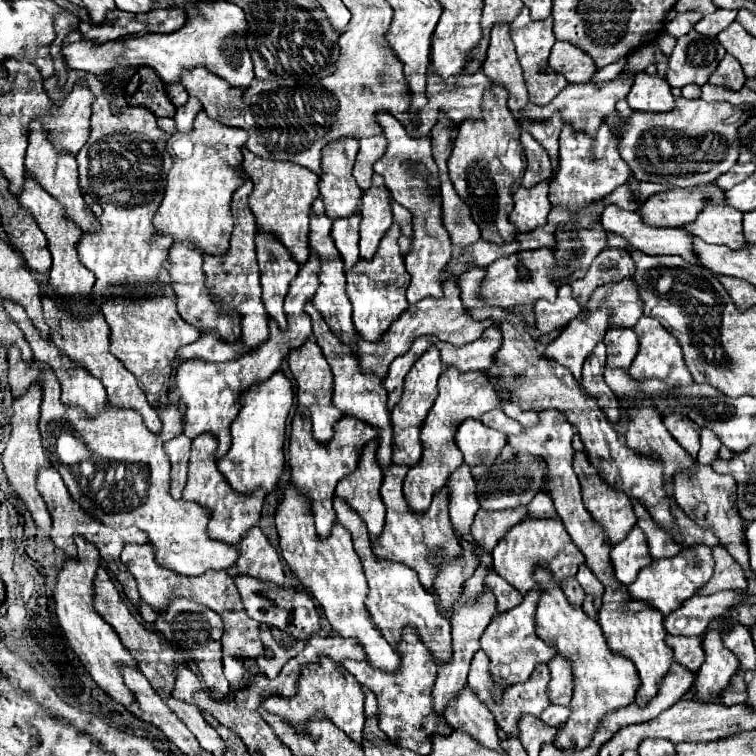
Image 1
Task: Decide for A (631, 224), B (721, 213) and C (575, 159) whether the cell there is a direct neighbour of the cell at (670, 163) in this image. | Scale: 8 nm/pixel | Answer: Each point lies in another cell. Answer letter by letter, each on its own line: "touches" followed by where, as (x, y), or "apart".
A: apart
B: apart
C: touches (617, 148)

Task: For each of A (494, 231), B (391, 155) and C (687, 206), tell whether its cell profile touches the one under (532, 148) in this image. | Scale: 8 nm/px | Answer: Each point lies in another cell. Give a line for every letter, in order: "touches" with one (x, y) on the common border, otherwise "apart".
A: touches (520, 142)
B: apart
C: apart

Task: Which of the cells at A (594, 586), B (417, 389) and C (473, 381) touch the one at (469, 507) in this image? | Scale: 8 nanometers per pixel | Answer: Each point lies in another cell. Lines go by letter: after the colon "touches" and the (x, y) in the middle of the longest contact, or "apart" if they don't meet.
A: apart
B: apart
C: touches (452, 472)

